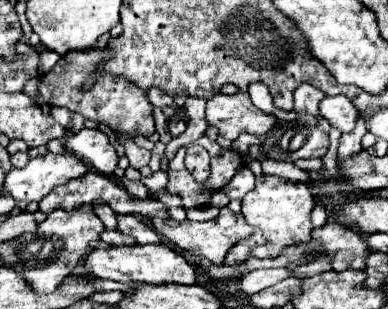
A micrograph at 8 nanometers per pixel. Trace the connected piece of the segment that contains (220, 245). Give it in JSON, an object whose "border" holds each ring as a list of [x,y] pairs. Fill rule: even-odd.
{"border":[[[222,208],[220,210],[220,216],[214,218],[214,220],[208,220],[208,222],[192,222],[192,220],[182,220],[182,222],[176,222],[172,218],[150,218],[150,224],[152,228],[162,234],[164,238],[172,240],[178,248],[182,250],[188,250],[188,252],[196,252],[196,254],[202,254],[206,256],[210,262],[214,264],[222,264],[224,262],[224,256],[228,252],[230,246],[234,246],[238,240],[242,238],[248,238],[252,234],[252,226],[246,224],[244,216],[242,214],[232,214],[228,208]]]}

